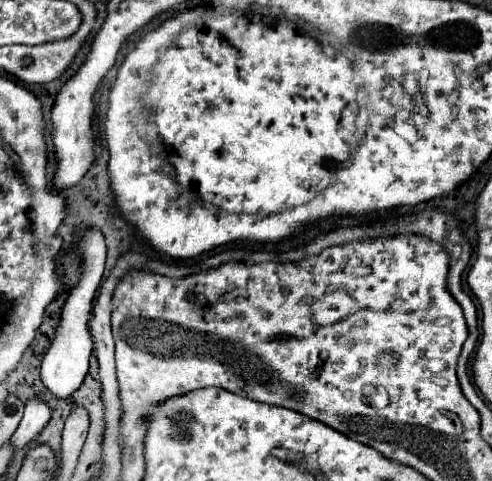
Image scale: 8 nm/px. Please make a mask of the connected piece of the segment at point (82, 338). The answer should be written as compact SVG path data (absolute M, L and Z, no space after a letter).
M90 228L82 236L78 236L76 246L80 250L82 264L84 264L82 278L80 278L78 286L70 290L70 296L68 296L68 300L64 304L64 310L62 310L62 320L60 320L56 338L54 338L50 350L46 352L44 362L42 362L42 370L40 370L40 378L42 378L44 386L60 400L66 400L68 396L72 396L80 388L80 384L82 384L82 380L88 372L88 358L92 354L92 338L90 338L90 332L88 332L88 316L90 316L90 310L92 310L94 294L96 294L96 290L100 286L100 280L102 280L104 260L106 260L104 236L96 228Z

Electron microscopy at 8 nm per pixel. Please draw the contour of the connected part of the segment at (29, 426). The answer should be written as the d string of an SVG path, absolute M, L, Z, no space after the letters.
M30 400L26 404L24 418L22 418L20 426L16 428L16 432L10 438L12 452L16 454L24 446L28 446L28 442L32 442L44 430L44 426L48 424L48 420L50 420L50 408L48 408L48 404L42 402L42 400Z

